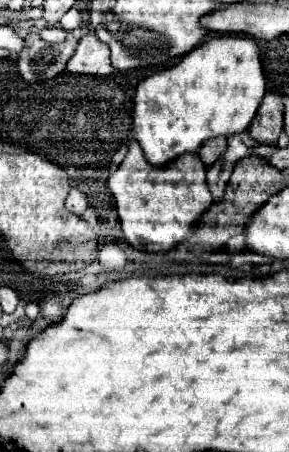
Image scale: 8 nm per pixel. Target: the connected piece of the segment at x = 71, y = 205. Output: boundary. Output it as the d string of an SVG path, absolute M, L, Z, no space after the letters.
M72 187L68 198L66 198L66 210L74 212L76 216L82 216L82 212L88 208L87 197L77 187Z

